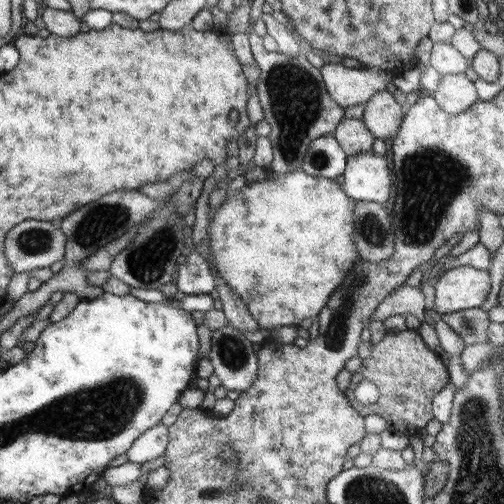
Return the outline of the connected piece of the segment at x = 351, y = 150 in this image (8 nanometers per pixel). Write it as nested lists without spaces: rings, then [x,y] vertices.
[[[344,118],[332,135],[347,157],[373,150],[374,135],[366,128],[363,120]]]

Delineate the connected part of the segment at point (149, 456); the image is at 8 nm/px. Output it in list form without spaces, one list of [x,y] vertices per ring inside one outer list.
[[[158,424],[138,437],[125,452],[127,460],[144,464],[156,460],[165,453],[169,443],[169,428]]]

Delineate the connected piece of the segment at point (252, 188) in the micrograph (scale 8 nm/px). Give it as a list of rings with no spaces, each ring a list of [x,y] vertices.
[[[303,170],[289,172],[276,180],[267,178],[264,181],[256,181],[245,185],[236,194],[227,196],[226,200],[218,207],[214,214],[209,213],[209,227],[207,228],[207,237],[211,240],[211,259],[222,275],[222,278],[240,295],[240,298],[247,304],[251,315],[256,319],[260,328],[268,331],[277,326],[298,326],[302,320],[311,318],[312,326],[307,330],[308,339],[315,339],[319,335],[319,314],[328,304],[328,299],[332,293],[339,288],[345,276],[353,269],[353,266],[359,262],[359,252],[355,243],[355,224],[354,209],[356,201],[350,198],[342,186],[338,185],[334,179],[324,177],[313,177],[306,174]]]

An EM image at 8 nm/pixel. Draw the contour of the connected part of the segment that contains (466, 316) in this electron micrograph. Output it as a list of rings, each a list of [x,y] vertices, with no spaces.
[[[469,308],[440,315],[441,319],[464,339],[466,345],[489,342],[491,321],[485,310]]]

